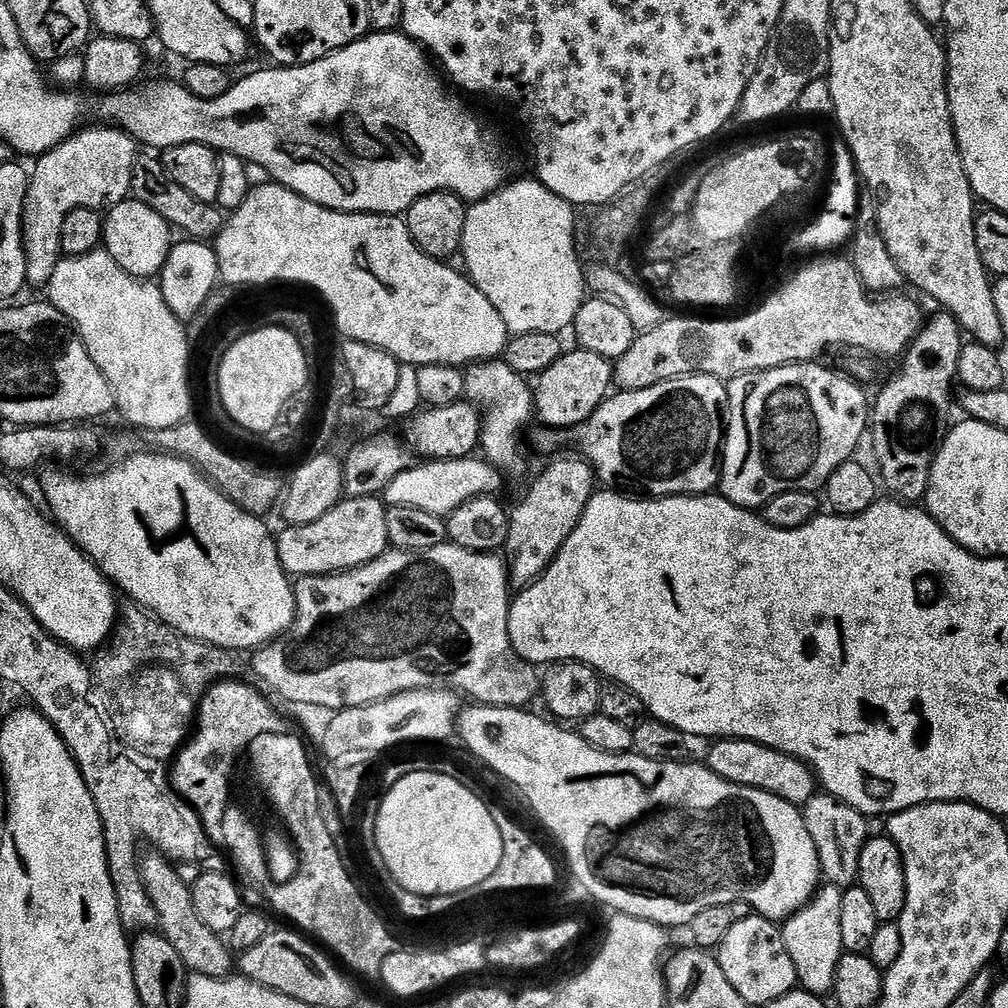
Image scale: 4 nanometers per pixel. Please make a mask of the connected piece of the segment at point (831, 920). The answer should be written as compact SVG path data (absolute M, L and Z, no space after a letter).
M825 883L809 899L803 908L798 909L789 920L783 921L782 931L786 950L794 962L796 979L803 991L813 994L832 992L838 962L846 954L842 946L842 898L841 889Z

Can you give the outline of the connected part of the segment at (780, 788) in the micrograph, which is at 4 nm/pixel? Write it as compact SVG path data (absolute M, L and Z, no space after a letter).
M720 738L708 752L706 763L718 778L726 778L726 782L734 782L742 786L757 788L763 792L774 794L786 802L797 806L808 806L818 792L816 773L806 762L794 758L790 754L782 754L765 744L753 740L730 740Z

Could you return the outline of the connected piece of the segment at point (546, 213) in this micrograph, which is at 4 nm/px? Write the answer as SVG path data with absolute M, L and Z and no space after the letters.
M539 180L512 181L486 199L468 207L463 230L462 254L467 275L498 310L511 335L522 333L554 333L559 335L573 325L588 296L585 269L576 250L575 207L547 190Z

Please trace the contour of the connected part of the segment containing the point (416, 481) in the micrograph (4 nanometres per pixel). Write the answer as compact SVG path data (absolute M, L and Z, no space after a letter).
M483 458L420 462L398 474L398 478L386 486L382 499L388 508L410 506L426 510L426 514L447 518L454 510L458 510L458 506L462 506L462 502L470 502L470 498L499 493L504 480L505 477L498 469Z

